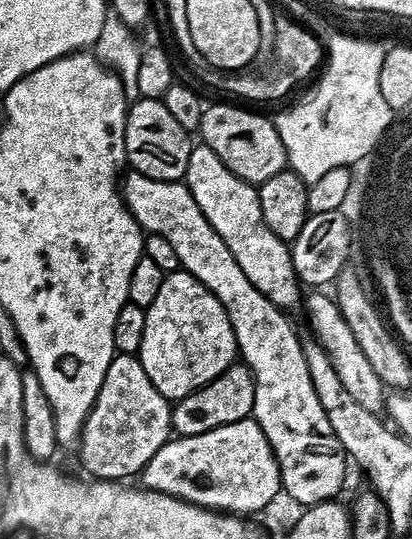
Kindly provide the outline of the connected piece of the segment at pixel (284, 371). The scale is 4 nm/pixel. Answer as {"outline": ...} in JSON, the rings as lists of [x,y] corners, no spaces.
{"outline":[[[131,171],[122,178],[121,192],[124,201],[127,202],[127,209],[137,219],[139,228],[148,234],[159,233],[164,236],[179,256],[180,266],[186,272],[192,273],[198,281],[205,283],[209,291],[217,295],[217,299],[221,299],[233,323],[238,356],[250,366],[251,373],[255,376],[253,416],[261,423],[279,460],[282,488],[284,490],[287,488],[288,495],[293,500],[300,501],[300,506],[303,507],[336,498],[343,480],[347,477],[349,458],[341,439],[335,434],[333,423],[329,421],[325,407],[321,405],[317,387],[313,385],[309,363],[303,354],[303,341],[295,334],[294,327],[287,322],[288,314],[274,305],[265,295],[261,295],[261,291],[257,291],[253,283],[249,283],[245,271],[237,267],[237,259],[233,259],[221,235],[213,231],[209,219],[205,219],[201,207],[197,207],[197,199],[193,199],[193,195],[183,181],[162,181],[144,173]]]}

